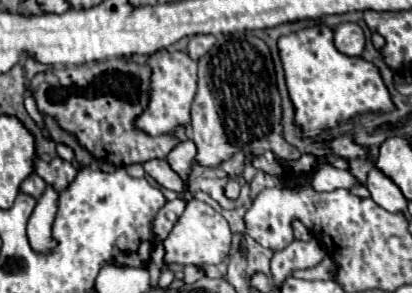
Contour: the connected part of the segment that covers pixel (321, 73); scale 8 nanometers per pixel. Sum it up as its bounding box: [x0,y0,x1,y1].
[279,27,391,137]

